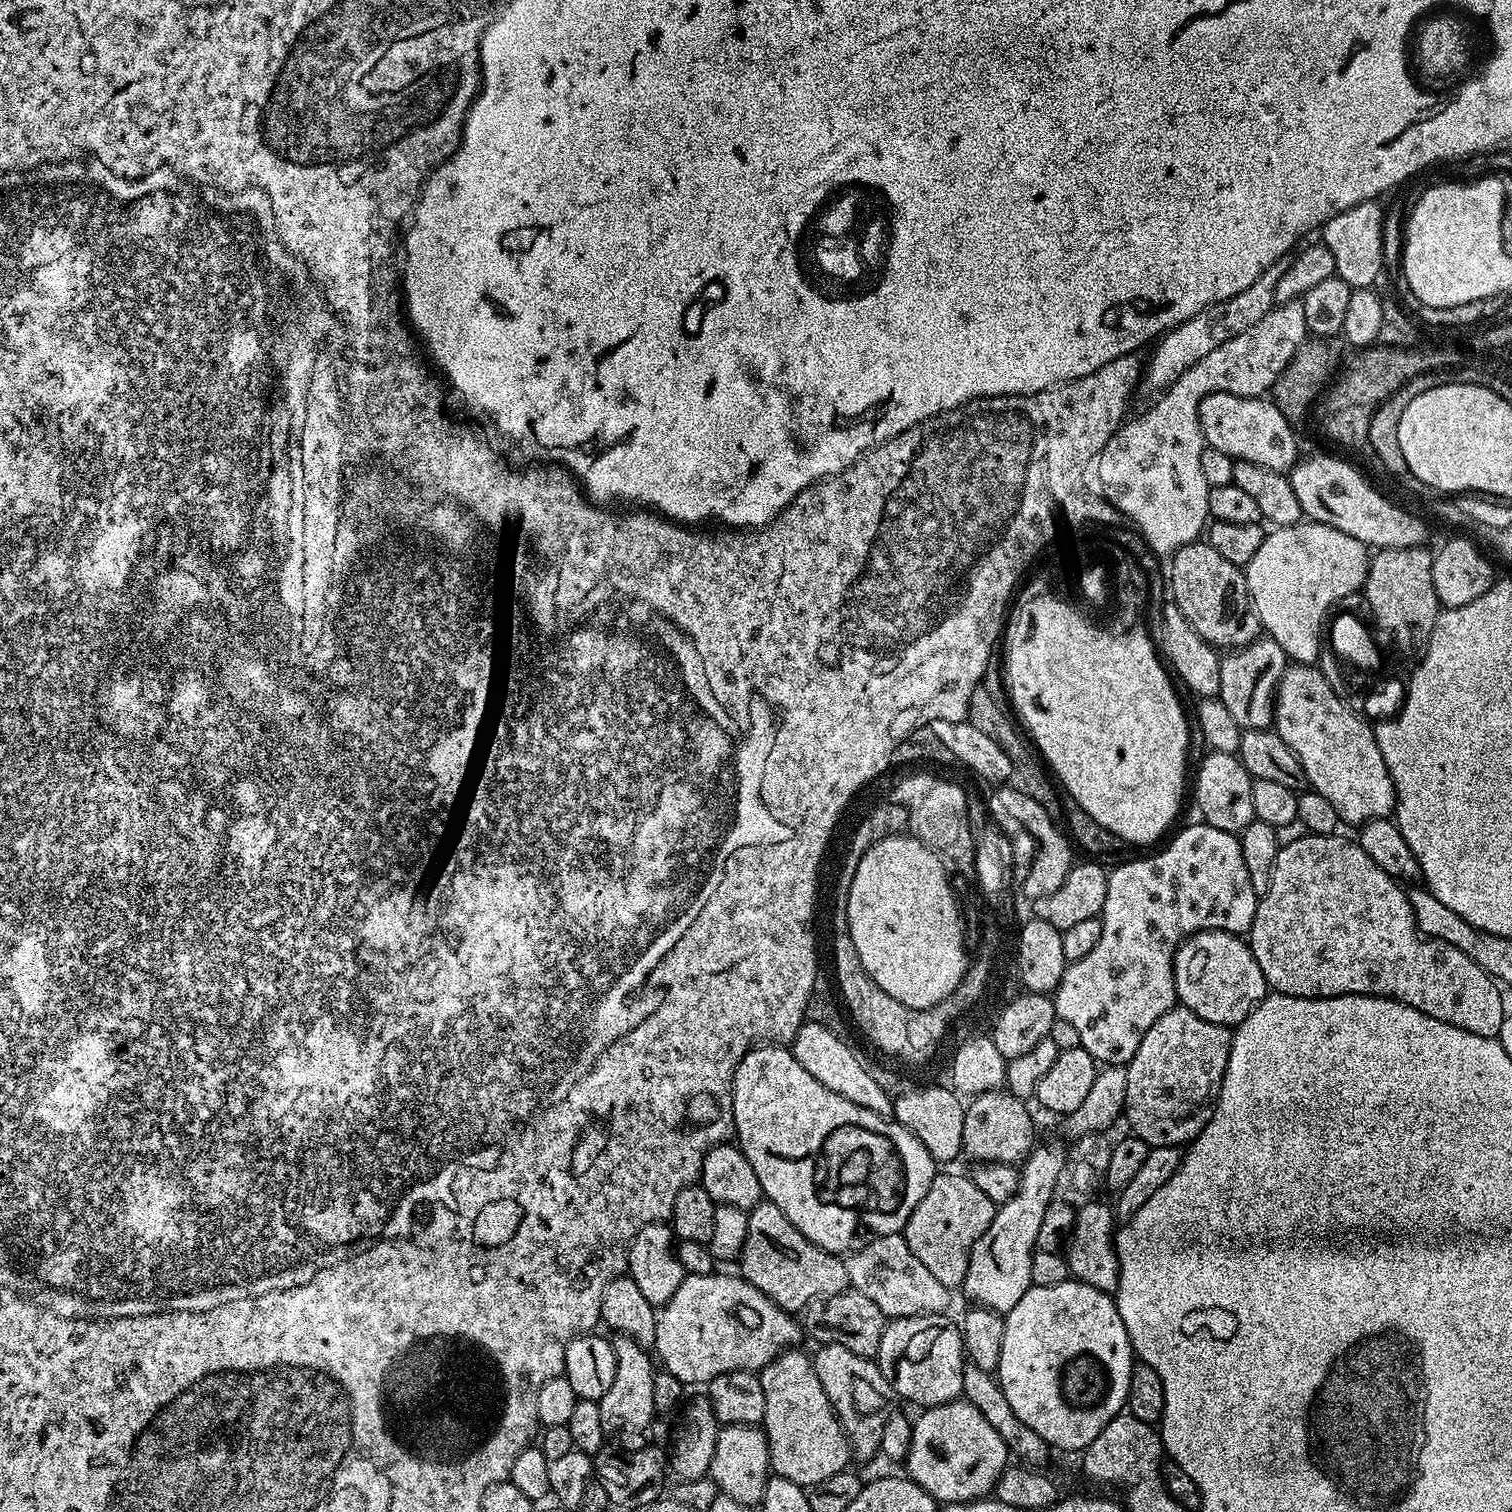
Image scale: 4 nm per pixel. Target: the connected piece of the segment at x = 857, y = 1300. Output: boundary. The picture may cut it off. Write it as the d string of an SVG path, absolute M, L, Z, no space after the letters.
M845 1290L833 1296L819 1296L812 1300L804 1308L802 1313L802 1328L817 1345L837 1344L846 1346L859 1356L875 1357L878 1346L882 1342L886 1317L866 1294L858 1294L851 1290Z

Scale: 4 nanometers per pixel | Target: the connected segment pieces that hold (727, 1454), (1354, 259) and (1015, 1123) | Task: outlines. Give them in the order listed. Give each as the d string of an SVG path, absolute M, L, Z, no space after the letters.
M755 1424L723 1425L714 1442L714 1458L710 1458L708 1476L716 1483L716 1491L734 1502L759 1505L770 1475L770 1450L763 1427Z
M1367 200L1323 225L1324 244L1332 255L1335 275L1352 289L1372 288L1384 268L1384 212L1376 200Z
M1007 1090L983 1092L981 1096L971 1097L962 1122L963 1155L982 1164L1019 1165L1038 1140L1028 1107L1025 1101L1014 1098Z

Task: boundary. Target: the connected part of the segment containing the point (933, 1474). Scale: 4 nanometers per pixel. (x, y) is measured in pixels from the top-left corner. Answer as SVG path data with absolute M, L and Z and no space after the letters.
M959 1398L948 1401L942 1405L934 1405L933 1408L924 1408L920 1417L912 1420L912 1437L910 1438L910 1450L906 1457L906 1475L914 1481L922 1490L929 1492L941 1505L965 1504L971 1500L987 1497L995 1489L998 1478L1010 1464L1010 1453L1006 1442L982 1418L982 1410L974 1406L969 1400Z

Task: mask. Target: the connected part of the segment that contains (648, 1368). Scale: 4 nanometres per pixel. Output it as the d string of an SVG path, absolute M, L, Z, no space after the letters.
M621 1335L612 1340L612 1349L616 1351L614 1383L598 1402L602 1410L602 1430L605 1437L611 1443L613 1440L616 1443L613 1445L621 1449L647 1448L650 1444L648 1431L652 1428L652 1419L657 1419L658 1416L654 1406L654 1382L658 1372L656 1368L652 1369L653 1357L649 1349L638 1346L638 1342Z

